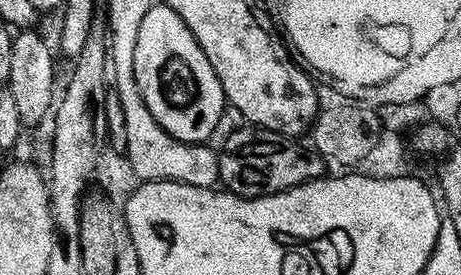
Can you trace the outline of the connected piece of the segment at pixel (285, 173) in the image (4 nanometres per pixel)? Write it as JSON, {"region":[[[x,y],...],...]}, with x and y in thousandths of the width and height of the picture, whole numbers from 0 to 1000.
{"region":[[[531,469],[514,476],[479,535],[479,567],[469,567],[466,622],[479,633],[486,691],[521,724],[568,724],[581,709],[603,709],[709,636],[709,596],[698,564],[668,531],[651,535],[651,516],[590,491],[586,476]]]}

